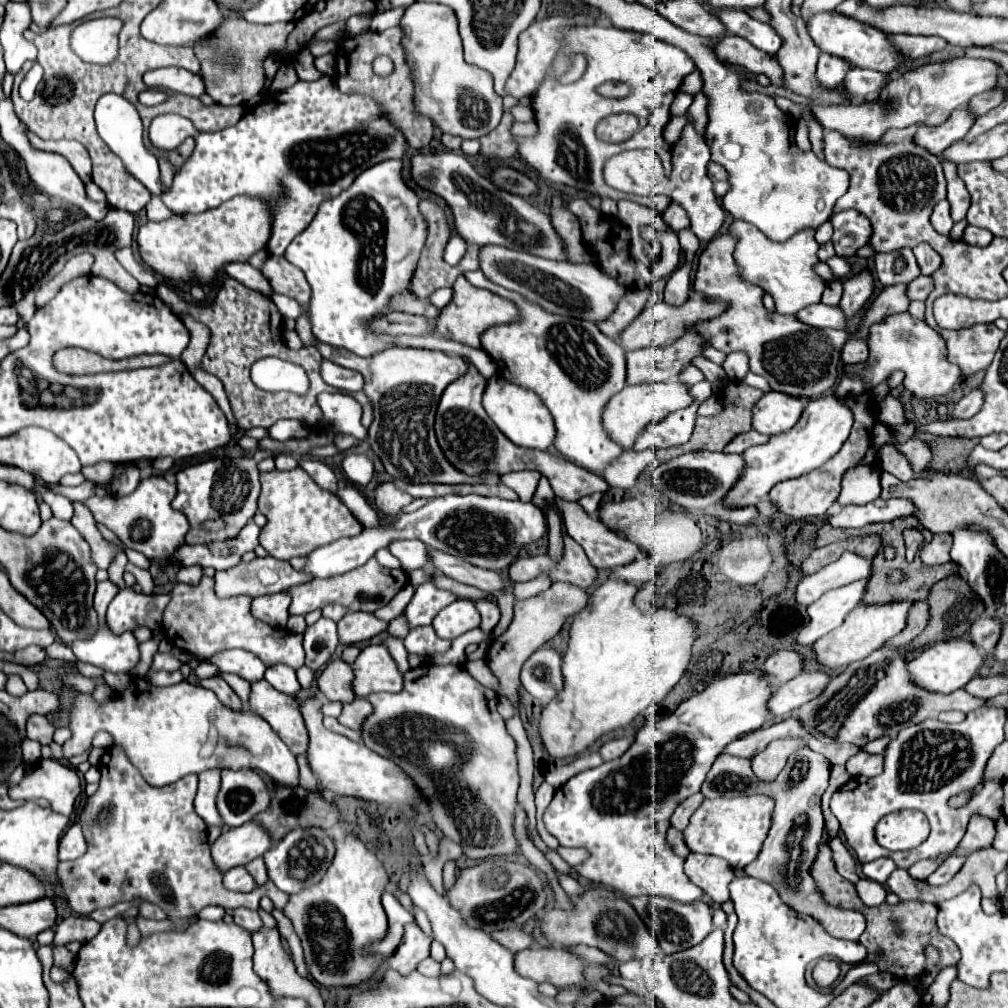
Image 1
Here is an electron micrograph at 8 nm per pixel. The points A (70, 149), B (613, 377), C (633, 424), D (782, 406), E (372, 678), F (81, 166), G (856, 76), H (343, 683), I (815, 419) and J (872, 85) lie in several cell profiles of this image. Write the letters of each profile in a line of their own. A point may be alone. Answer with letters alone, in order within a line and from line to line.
A F
B
C
D
E
G J
H
I

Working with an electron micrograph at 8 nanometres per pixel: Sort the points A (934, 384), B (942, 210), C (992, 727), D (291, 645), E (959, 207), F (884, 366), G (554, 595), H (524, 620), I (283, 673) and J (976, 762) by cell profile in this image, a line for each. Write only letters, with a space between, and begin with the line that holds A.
A F
B
C J
D
E
G H
I

